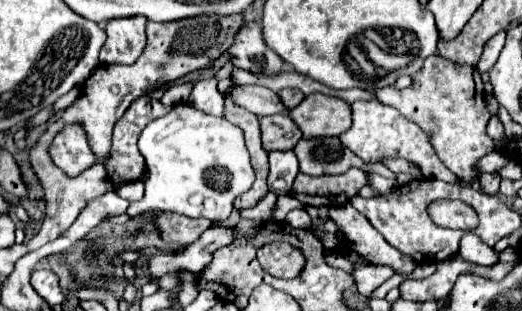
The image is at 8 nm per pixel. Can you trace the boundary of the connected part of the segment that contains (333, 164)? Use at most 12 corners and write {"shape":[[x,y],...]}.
{"shape":[[302,138],[294,152],[310,176],[362,168],[384,176],[366,164],[338,138]]}

